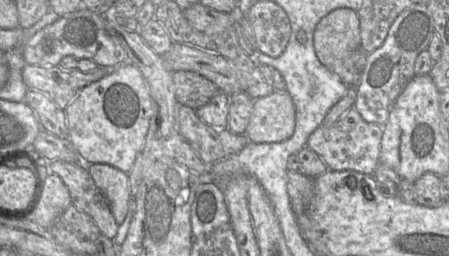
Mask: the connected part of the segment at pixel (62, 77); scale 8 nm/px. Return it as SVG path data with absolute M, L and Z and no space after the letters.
M26 64L22 70L22 79L28 90L44 93L65 111L68 104L82 88L100 80L108 72L108 69L102 67L97 67L89 72L82 72L77 68L64 70L59 65Z

